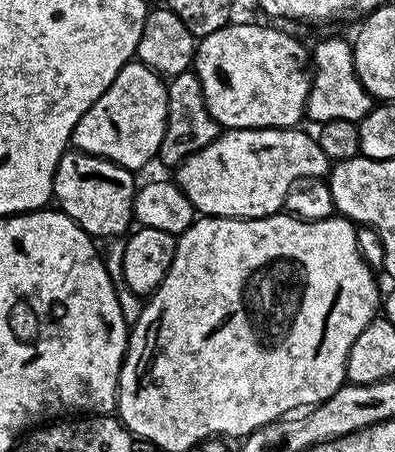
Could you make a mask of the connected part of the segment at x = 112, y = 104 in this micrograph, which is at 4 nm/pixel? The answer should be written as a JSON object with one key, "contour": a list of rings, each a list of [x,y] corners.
{"contour":[[[133,59],[118,71],[114,83],[106,87],[106,91],[78,119],[72,132],[71,144],[79,152],[88,153],[91,157],[103,157],[105,161],[113,161],[123,169],[139,171],[148,160],[155,158],[160,151],[162,131],[166,131],[166,107],[168,106],[168,86],[165,78],[161,77],[150,67],[143,65],[138,59]]]}

